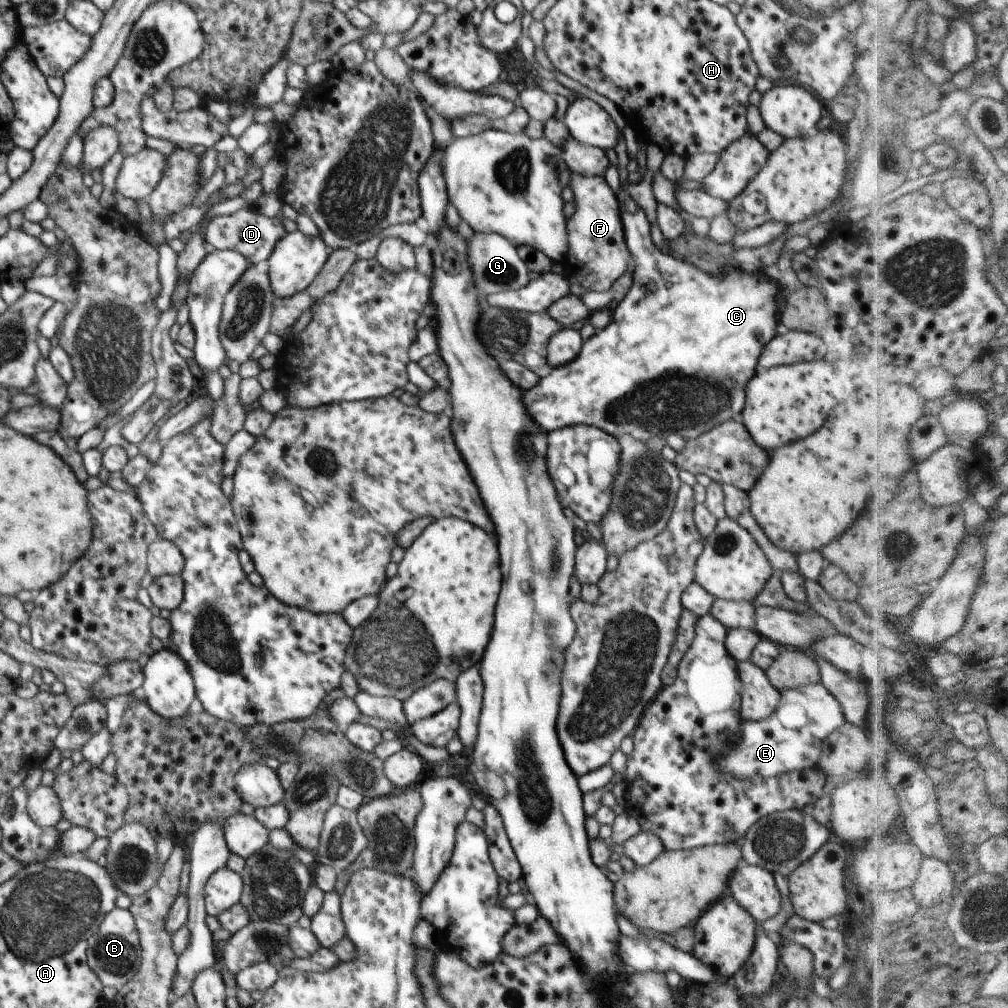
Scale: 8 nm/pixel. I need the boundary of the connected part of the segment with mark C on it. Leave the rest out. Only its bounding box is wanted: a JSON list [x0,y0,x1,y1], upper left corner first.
[523,188,783,438]

